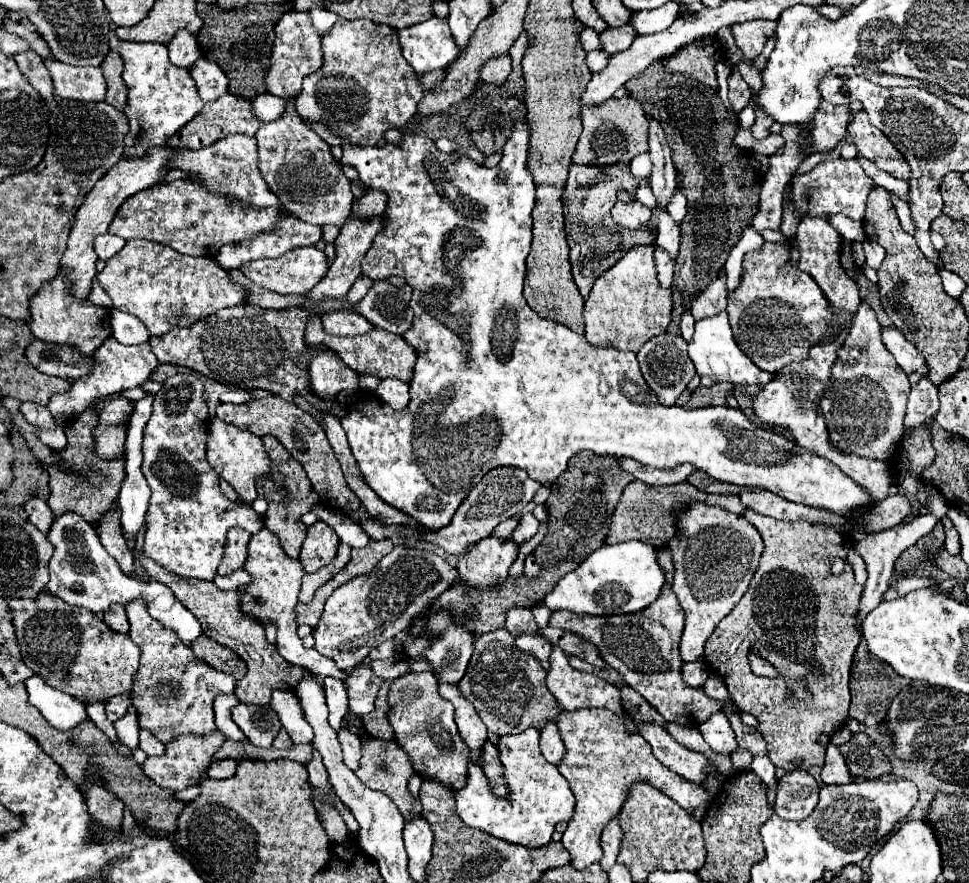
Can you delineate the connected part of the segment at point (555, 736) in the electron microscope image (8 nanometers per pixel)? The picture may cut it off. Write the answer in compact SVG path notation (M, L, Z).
M549 723L541 733L541 753L553 765L559 765L563 761L565 745L563 745L563 741L559 737L559 731L557 731L555 723Z

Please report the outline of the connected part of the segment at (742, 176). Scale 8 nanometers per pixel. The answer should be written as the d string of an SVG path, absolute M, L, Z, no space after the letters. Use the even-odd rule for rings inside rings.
M657 59L641 75L629 79L625 89L635 97L647 117L659 119L665 137L669 141L673 163L679 175L679 189L687 197L687 215L681 221L681 249L675 259L675 279L673 279L673 317L669 323L669 333L679 335L679 319L685 309L685 299L693 299L703 291L723 269L731 247L739 241L743 227L751 225L751 219L759 209L761 175L751 171L751 151L735 147L735 135L739 123L731 119L727 107L723 105L719 91L691 83L689 75L669 75L663 71L665 59Z

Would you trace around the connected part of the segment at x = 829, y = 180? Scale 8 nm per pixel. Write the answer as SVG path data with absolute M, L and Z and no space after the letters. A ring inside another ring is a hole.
M835 159L835 161L817 165L811 173L795 177L793 189L791 189L791 201L797 209L797 213L801 213L801 217L805 217L805 215L823 217L823 215L831 215L831 213L841 213L845 217L861 221L863 213L865 213L867 193L871 191L871 187L873 187L873 181L865 175L865 171L859 167L859 163L855 159L851 159L851 161Z

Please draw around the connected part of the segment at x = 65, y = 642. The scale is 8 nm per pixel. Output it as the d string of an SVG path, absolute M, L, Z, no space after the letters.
M43 591L37 599L11 599L9 607L13 611L13 623L17 629L17 641L19 641L23 661L29 669L35 671L35 675L43 677L43 681L49 687L69 693L75 699L83 701L85 705L95 701L107 701L113 695L131 689L133 675L139 667L141 651L129 639L129 635L111 631L95 613L83 607L73 607L69 603L63 603L59 597L51 595L49 591Z

